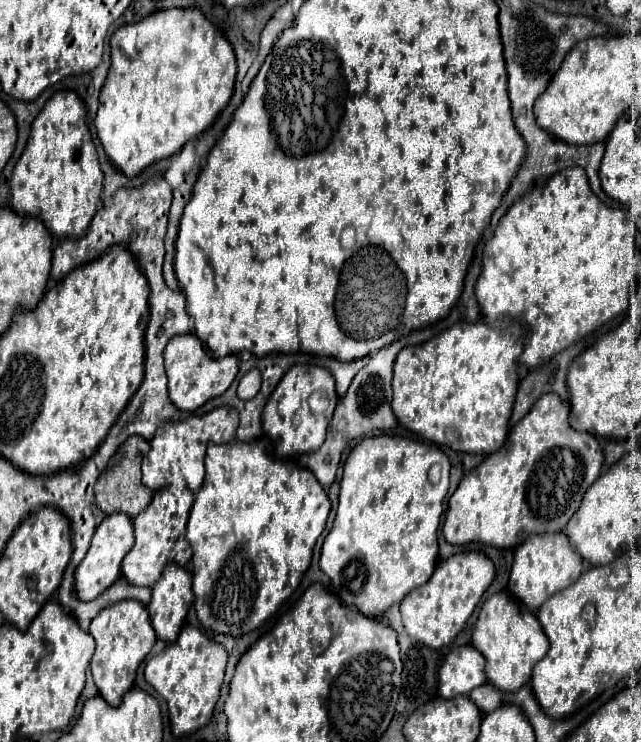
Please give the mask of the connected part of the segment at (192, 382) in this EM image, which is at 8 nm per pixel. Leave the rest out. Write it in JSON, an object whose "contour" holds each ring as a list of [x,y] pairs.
{"contour":[[[195,334],[173,338],[165,348],[165,370],[169,378],[171,402],[185,412],[195,412],[207,400],[221,396],[233,380],[233,372],[229,370],[229,364],[231,364],[231,358],[211,360],[205,353],[205,349],[201,348],[201,342]]]}

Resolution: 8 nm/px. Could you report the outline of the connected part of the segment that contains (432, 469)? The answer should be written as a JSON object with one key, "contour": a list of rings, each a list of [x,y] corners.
{"contour":[[[373,436],[361,440],[345,462],[339,508],[321,550],[321,570],[331,578],[343,604],[377,618],[389,606],[401,602],[409,590],[425,584],[437,564],[437,528],[443,514],[443,498],[449,488],[449,458],[443,450],[403,436]]]}

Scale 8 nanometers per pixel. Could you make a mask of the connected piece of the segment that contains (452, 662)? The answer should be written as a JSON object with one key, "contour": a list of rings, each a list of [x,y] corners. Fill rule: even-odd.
{"contour":[[[457,646],[439,668],[439,696],[455,698],[487,682],[485,656],[473,646]]]}

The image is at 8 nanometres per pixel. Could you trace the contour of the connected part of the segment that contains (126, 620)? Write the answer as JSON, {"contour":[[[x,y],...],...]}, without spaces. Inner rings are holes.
{"contour":[[[121,600],[113,606],[107,606],[97,614],[97,618],[91,622],[89,634],[95,638],[97,648],[91,658],[91,674],[93,682],[99,688],[99,694],[109,706],[119,706],[123,700],[123,694],[133,686],[135,672],[139,664],[145,660],[145,656],[151,652],[157,636],[149,622],[147,608],[137,600]]]}

